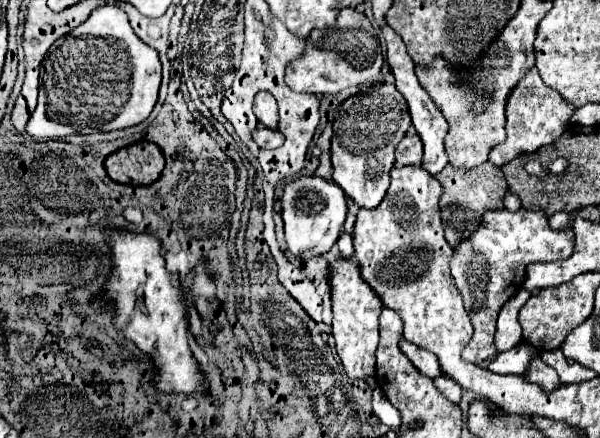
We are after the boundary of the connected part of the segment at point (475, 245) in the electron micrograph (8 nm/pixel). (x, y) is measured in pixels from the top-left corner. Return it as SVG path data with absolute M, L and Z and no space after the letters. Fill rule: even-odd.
M520 209L516 213L510 211L488 211L480 223L480 229L472 239L466 239L454 249L454 257L450 263L452 277L456 287L464 297L464 307L472 317L474 335L466 349L462 351L462 359L474 365L484 361L492 361L496 357L494 347L494 331L496 317L502 305L516 293L514 269L518 267L518 289L524 283L524 271L530 263L536 261L558 261L572 255L574 235L556 233L548 227L548 217L542 211L526 211Z

